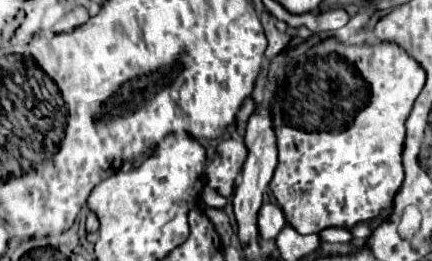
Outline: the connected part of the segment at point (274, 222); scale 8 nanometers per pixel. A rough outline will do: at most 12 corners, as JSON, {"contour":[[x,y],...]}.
{"contour":[[261,207],[257,227],[263,239],[275,239],[285,225],[281,207]]}

